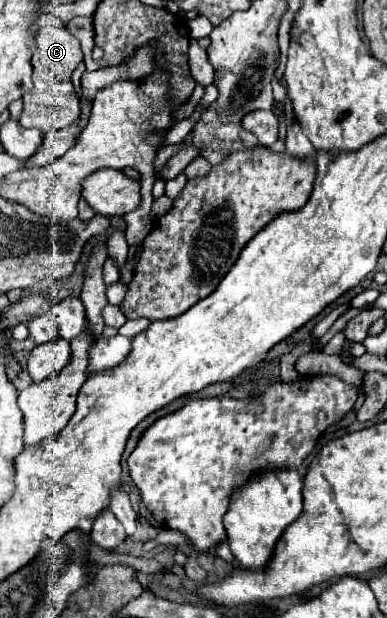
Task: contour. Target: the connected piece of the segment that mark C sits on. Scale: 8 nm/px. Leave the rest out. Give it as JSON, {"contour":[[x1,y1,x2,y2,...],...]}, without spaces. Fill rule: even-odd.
{"contour":[[40,27,36,37,36,49,32,55,34,89,22,97,24,99,24,111,20,117,22,127,36,127,42,133,50,133,54,129,68,127,80,115,80,99,72,87,70,75,78,67,82,57,84,55,80,49,80,41,66,29]]}

